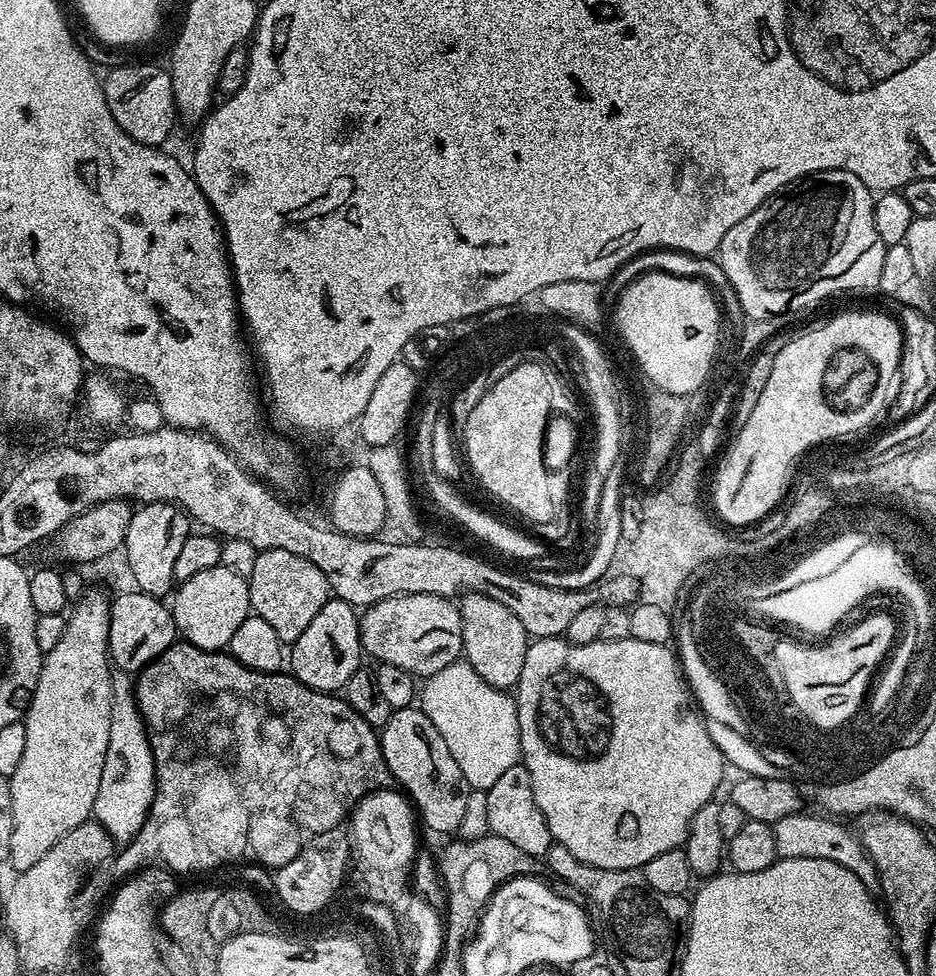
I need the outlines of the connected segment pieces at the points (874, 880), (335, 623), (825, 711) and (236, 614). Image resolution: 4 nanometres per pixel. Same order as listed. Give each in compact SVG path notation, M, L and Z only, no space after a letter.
M801 810L795 816L787 816L772 825L777 857L782 860L786 858L826 858L826 862L838 862L838 866L846 866L846 870L853 872L868 887L869 892L879 893L880 879L876 868L867 852L864 851L863 844L853 833L852 836L848 833L848 828L844 825L847 823L828 814L807 816L806 812Z
M328 599L318 610L314 622L302 630L301 636L290 645L291 675L319 692L339 693L350 682L350 674L361 671L360 616L357 609L345 600Z
M878 610L873 616L847 625L823 642L800 644L799 639L792 638L789 644L780 645L777 653L780 663L784 665L784 676L788 679L786 687L791 688L796 702L813 720L825 725L836 724L849 712L861 711L866 693L897 636L897 621L892 621L884 610Z
M217 566L210 570L202 570L202 574L194 574L175 589L170 600L177 633L187 643L207 652L227 649L234 630L250 615L252 607L248 597L247 579L241 573L239 576L238 573L224 567Z

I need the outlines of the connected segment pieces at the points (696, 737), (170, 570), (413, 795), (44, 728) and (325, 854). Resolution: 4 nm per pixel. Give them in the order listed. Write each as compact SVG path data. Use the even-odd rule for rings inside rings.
M542 636L533 639L528 645L526 662L522 662L522 674L514 689L514 699L520 731L520 754L522 763L530 774L534 802L538 802L538 810L542 810L550 826L553 841L566 846L566 850L570 850L574 858L595 868L606 870L643 869L644 864L650 862L650 858L663 854L666 850L681 847L688 837L688 827L694 814L698 814L702 806L713 803L715 796L712 795L715 794L716 787L719 786L720 779L724 776L726 761L720 752L719 743L708 733L709 725L698 711L688 683L681 672L677 653L671 647L654 642L638 642L631 638L627 640L598 639L589 644L573 644L567 638Z
M145 504L133 511L123 546L139 591L157 598L167 597L173 591L174 558L178 558L182 542L190 534L188 524L189 517L175 504Z
M419 707L398 708L378 735L392 779L406 793L419 819L424 819L432 832L459 833L470 789L462 770L458 770L458 762L454 762L454 754L438 734L438 726Z
M85 591L82 597L75 601L74 607L71 609L71 612L73 611L72 617L69 615L64 621L62 638L58 642L58 646L54 646L54 650L44 653L44 665L38 674L38 686L34 690L32 701L28 704L27 713L22 720L26 726L26 751L22 753L22 763L18 765L18 770L14 770L14 774L10 778L12 781L12 797L14 798L14 834L10 838L8 864L11 867L16 867L15 871L17 873L30 870L30 866L34 866L34 862L38 862L38 858L42 858L42 854L46 854L46 850L50 850L50 846L54 846L54 842L58 842L63 836L70 834L70 830L74 830L74 826L84 823L92 816L94 798L98 798L98 782L102 782L102 762L106 762L106 746L110 746L113 669L110 667L110 657L108 655L109 607L109 597L104 597L100 592Z
M343 827L326 830L310 840L310 846L302 845L300 853L286 866L271 873L276 896L292 912L300 916L312 916L320 912L331 901L337 899L334 893L335 879L339 879L344 863L344 846L349 842L349 833ZM304 858L304 862L302 862Z

